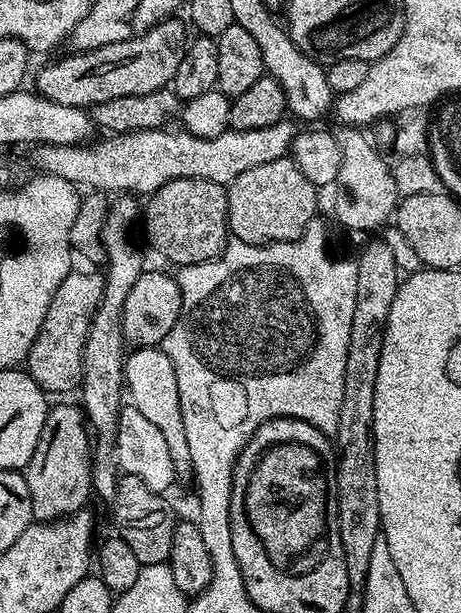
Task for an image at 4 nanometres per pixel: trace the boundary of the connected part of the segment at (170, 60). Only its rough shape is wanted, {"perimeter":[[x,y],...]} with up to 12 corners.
{"perimeter":[[178,18],[67,53],[34,90],[90,108],[162,91],[189,42]]}

